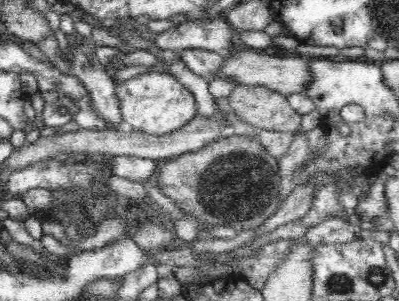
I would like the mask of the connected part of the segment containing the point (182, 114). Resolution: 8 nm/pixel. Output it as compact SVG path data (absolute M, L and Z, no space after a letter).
M147 72L115 85L120 112L129 130L150 135L168 135L187 125L198 115L196 98L172 74Z

